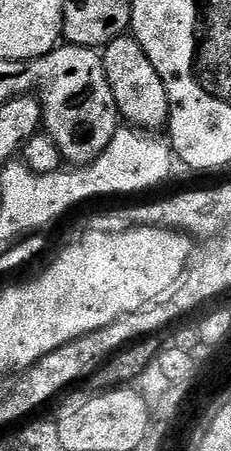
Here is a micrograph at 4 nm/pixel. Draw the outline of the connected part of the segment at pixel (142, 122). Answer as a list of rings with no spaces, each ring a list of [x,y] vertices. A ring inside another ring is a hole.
[[[123,35],[105,45],[101,54],[104,71],[112,87],[112,95],[116,99],[119,118],[127,126],[139,131],[165,130],[170,124],[168,91],[156,67],[152,67],[152,59],[144,55],[144,47],[140,47],[140,43],[133,35]]]

